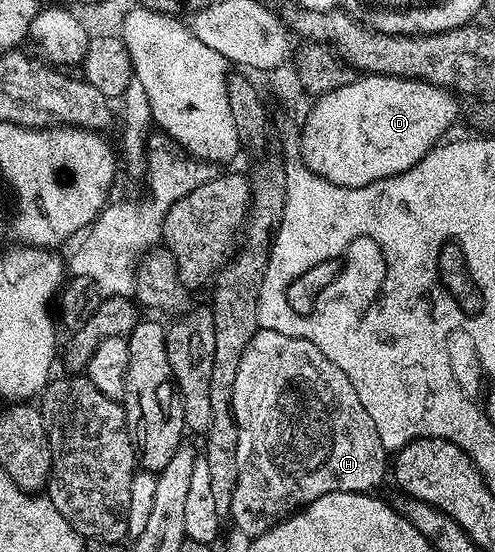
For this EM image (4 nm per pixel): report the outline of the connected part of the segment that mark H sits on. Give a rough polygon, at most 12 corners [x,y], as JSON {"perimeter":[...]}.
{"perimeter":[[257,330],[237,395],[253,536],[390,454],[310,340]]}

